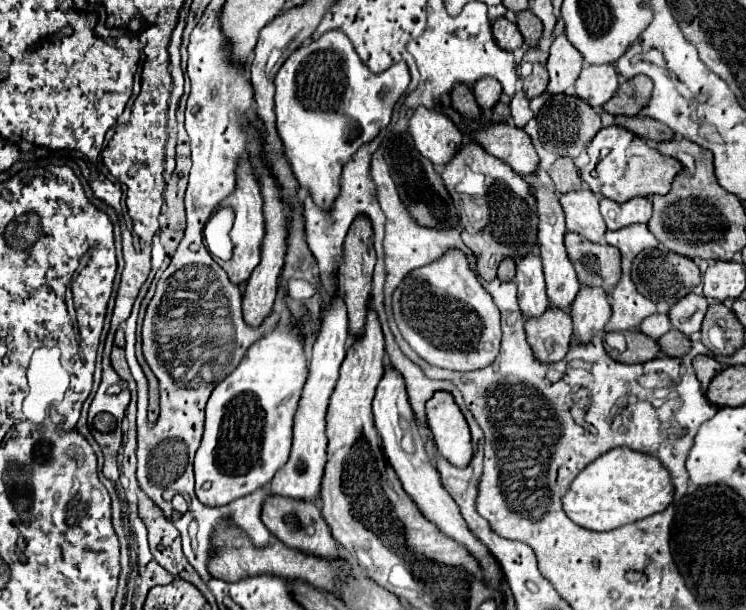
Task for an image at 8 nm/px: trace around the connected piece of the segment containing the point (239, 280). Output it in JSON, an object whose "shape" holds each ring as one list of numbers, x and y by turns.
{"shape":[[240,158,238,160,238,168,236,168,236,190,226,198,222,200,224,206,232,206,234,212,236,212,236,220,234,220,234,226,232,226,232,242,234,242,234,254,232,254,232,260,228,262,222,262,218,260,218,264,224,268,224,272,228,274,230,282,234,284,244,284,252,270,258,266,260,262,260,246,262,246,262,238,266,234,266,222,264,222,264,210,262,210,262,194,260,194,260,184,258,184,258,178,254,174,254,168,250,164,248,158]]}

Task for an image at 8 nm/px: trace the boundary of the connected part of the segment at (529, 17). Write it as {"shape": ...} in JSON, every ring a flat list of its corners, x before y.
{"shape":[[522,10,516,14,516,24,524,36,524,42,534,48,542,36,542,22,538,20,538,16,534,16,530,10]]}

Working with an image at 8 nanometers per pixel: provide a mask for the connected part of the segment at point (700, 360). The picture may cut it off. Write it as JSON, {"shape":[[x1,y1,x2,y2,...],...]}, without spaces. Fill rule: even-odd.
{"shape":[[696,356,692,360,692,366,694,366,694,372,696,372,702,386,708,386,710,380,718,374,718,370,722,370,720,362,714,360,712,356]]}

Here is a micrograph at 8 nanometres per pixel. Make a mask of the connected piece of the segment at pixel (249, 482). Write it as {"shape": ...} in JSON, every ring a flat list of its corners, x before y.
{"shape":[[292,326,284,330,274,328,262,340,250,346,240,366,224,378,212,392,206,404,206,426,202,444,194,458,196,474,196,496,206,506,224,506,240,496,246,496,272,480,278,468,286,464,292,444,292,418,298,408,298,400,308,376,304,340]]}

